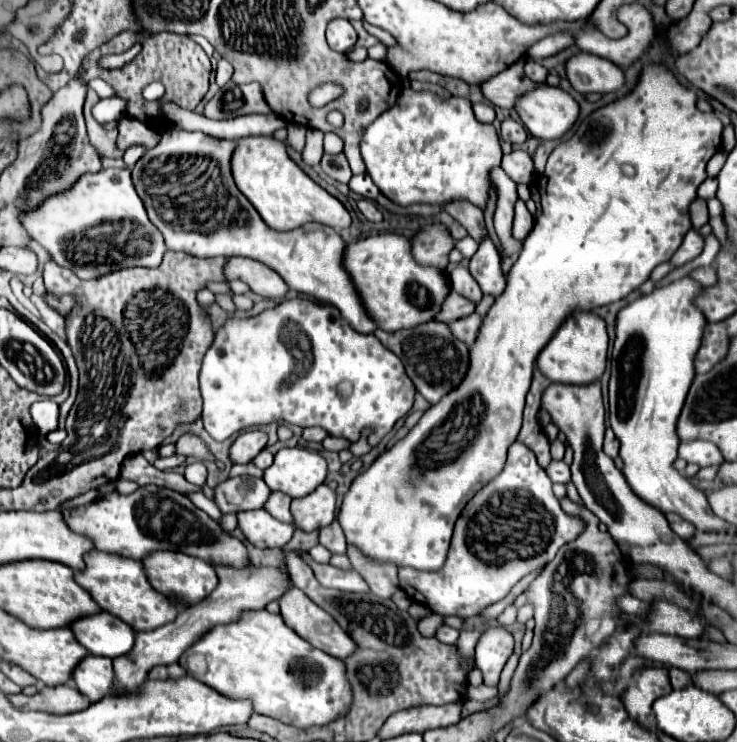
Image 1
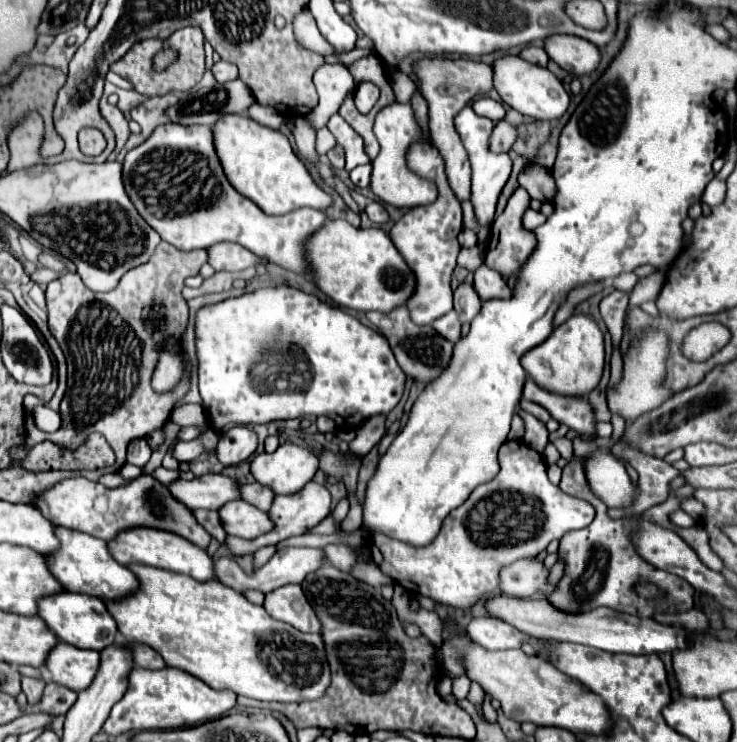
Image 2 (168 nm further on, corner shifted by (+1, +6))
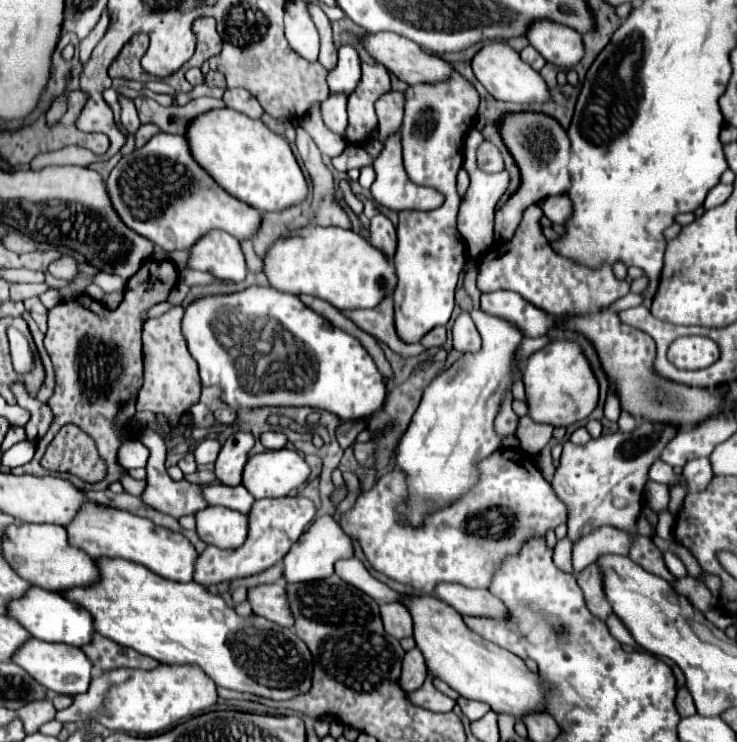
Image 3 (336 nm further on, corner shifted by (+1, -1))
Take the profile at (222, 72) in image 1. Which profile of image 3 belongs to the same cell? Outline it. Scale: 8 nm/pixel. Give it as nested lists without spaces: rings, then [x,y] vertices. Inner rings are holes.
[[[225,88],[223,102],[229,108],[233,108],[233,110],[249,116],[249,118],[261,118],[263,116],[259,102],[245,88]]]

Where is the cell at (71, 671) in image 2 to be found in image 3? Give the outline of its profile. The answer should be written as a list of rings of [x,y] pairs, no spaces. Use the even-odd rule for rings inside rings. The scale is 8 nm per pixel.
[[[33,638],[29,646],[21,648],[21,654],[17,654],[13,662],[17,662],[23,670],[27,670],[39,684],[43,684],[45,688],[57,694],[67,694],[67,696],[83,694],[87,692],[91,682],[91,670],[93,670],[91,660],[83,650],[73,650],[71,646],[53,646],[49,642],[41,642]]]

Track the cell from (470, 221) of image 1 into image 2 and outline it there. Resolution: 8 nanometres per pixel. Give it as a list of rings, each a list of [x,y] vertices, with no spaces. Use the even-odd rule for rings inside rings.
[[[417,59],[413,61],[413,73],[419,79],[419,89],[423,97],[429,101],[429,129],[433,143],[441,151],[447,167],[447,177],[449,185],[455,191],[457,199],[469,199],[471,191],[471,167],[469,167],[469,157],[467,151],[457,137],[453,119],[455,115],[477,95],[477,93],[487,93],[493,89],[493,69],[491,65],[479,63],[479,61],[469,61],[469,59]]]

